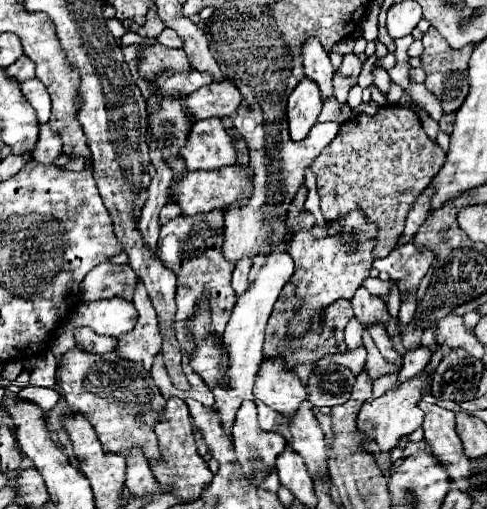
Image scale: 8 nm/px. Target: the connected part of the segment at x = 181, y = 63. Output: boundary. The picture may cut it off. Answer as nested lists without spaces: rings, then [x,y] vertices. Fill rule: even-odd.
[[[153,43],[153,45],[143,45],[143,51],[145,53],[141,55],[139,73],[147,81],[153,81],[153,77],[157,77],[161,71],[181,73],[181,71],[193,69],[189,65],[189,59],[183,53],[183,49],[169,49],[159,43]]]

